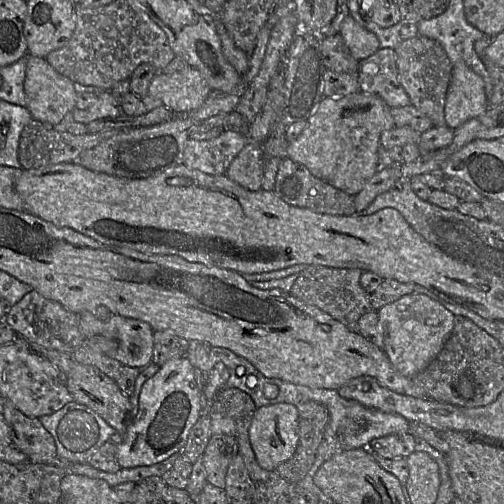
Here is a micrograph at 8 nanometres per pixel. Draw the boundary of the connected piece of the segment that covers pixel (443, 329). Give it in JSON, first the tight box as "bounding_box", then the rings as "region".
{"bounding_box":[377,294,454,378],"region":[[[424,294],[405,295],[377,313],[383,350],[392,366],[408,378],[422,372],[438,356],[454,328],[454,314]]]}

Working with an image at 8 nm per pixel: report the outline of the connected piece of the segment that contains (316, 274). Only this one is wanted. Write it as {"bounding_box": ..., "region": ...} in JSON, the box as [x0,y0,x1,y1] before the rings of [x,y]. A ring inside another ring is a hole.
{"bounding_box":[289,265,374,333],"region":[[[307,265],[299,273],[289,294],[295,298],[316,306],[342,323],[352,332],[359,333],[358,321],[366,313],[374,311],[370,297],[360,285],[360,277],[364,271],[354,268],[330,268],[325,266]]]}

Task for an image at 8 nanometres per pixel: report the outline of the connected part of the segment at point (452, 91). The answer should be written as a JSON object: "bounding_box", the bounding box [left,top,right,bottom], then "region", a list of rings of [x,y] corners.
{"bounding_box":[445,61,488,130],"region":[[[463,61],[453,64],[445,104],[446,125],[455,130],[488,109],[483,78]]]}

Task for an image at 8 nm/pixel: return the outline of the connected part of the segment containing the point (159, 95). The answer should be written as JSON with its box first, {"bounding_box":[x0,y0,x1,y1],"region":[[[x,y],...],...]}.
{"bounding_box":[148,67,211,113],"region":[[[186,67],[172,74],[157,73],[149,85],[148,95],[161,100],[175,113],[188,113],[198,109],[211,91],[197,69]]]}

